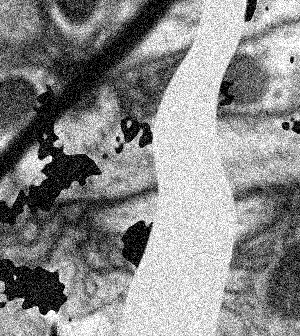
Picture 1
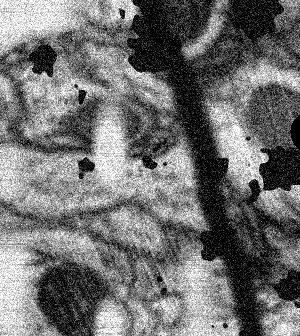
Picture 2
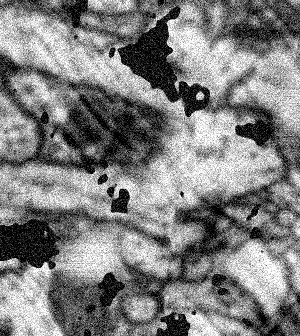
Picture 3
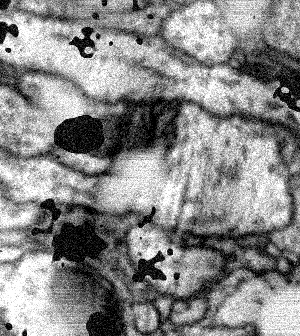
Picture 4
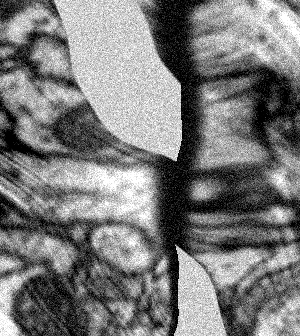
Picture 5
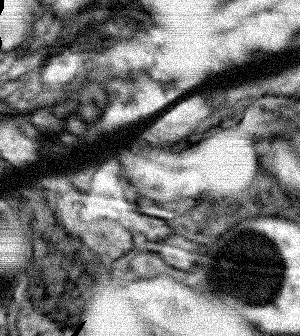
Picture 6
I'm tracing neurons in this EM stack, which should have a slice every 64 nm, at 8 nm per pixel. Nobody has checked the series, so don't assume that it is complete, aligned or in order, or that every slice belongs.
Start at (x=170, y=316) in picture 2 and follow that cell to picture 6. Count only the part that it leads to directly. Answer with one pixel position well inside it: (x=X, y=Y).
(x=180, y=252)

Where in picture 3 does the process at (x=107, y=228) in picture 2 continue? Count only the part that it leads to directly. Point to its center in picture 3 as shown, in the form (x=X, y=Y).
(x=146, y=254)

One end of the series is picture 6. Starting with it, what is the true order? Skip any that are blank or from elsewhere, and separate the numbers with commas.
6, 4, 3, 1, 5, 2

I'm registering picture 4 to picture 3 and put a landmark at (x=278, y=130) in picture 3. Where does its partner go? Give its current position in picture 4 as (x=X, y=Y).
(x=285, y=150)

